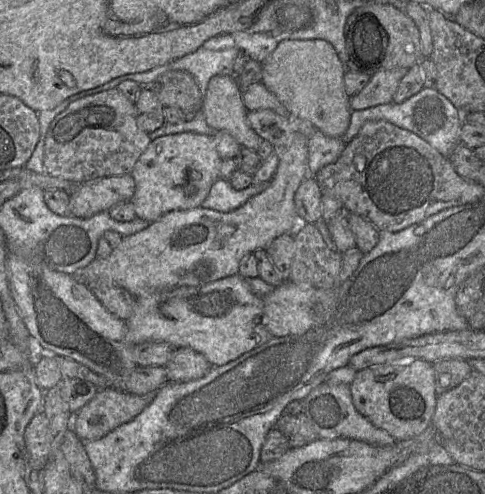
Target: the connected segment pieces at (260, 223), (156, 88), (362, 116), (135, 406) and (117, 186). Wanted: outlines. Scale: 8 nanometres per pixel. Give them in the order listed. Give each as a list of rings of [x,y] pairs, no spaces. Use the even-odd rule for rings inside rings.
[[[300,132],[292,135],[290,144],[278,150],[278,166],[269,186],[231,212],[219,212],[202,207],[185,211],[171,211],[144,230],[123,237],[121,243],[106,258],[96,258],[88,266],[73,274],[89,285],[97,280],[111,280],[126,289],[135,299],[164,289],[181,286],[201,286],[221,278],[237,275],[241,260],[257,249],[266,248],[274,239],[293,231],[301,221],[295,209],[294,195],[304,179],[312,177],[308,169],[307,137]]]
[[[173,70],[165,72],[158,76],[148,87],[151,88],[164,107],[180,108],[184,113],[187,113],[186,121],[193,119],[196,112],[202,111],[204,96],[193,76],[186,71]]]
[[[423,87],[417,94],[399,104],[391,102],[362,110],[352,110],[350,125],[341,138],[348,143],[358,134],[363,124],[367,121],[384,120],[416,134],[442,156],[449,158],[456,145],[460,143],[459,135],[463,124],[462,114],[435,87]]]
[[[114,387],[99,390],[97,394],[79,410],[79,412],[70,412],[69,430],[75,432],[83,442],[100,439],[140,414],[153,400],[156,392],[157,391],[152,391],[145,395],[135,395],[123,392]]]
[[[131,174],[98,178],[79,186],[70,193],[72,215],[87,219],[114,205],[130,201],[135,193]]]

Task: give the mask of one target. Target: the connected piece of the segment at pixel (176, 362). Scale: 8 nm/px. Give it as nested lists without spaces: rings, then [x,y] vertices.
[[[175,348],[164,369],[168,382],[188,382],[205,376],[213,366],[191,348]]]

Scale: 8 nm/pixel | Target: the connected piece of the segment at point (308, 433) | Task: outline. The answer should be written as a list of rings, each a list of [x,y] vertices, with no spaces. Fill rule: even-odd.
[[[302,412],[296,415],[283,413],[275,428],[288,439],[291,448],[303,447],[319,438],[311,421]]]

